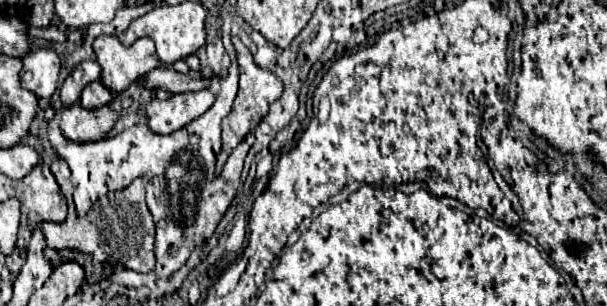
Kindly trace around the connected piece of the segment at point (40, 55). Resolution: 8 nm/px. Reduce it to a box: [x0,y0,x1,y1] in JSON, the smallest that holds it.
[20,50,60,98]

